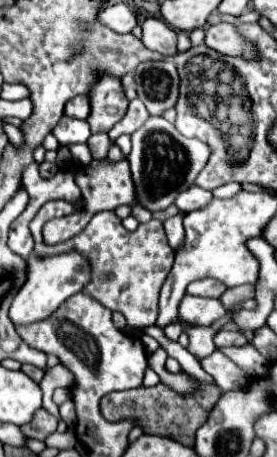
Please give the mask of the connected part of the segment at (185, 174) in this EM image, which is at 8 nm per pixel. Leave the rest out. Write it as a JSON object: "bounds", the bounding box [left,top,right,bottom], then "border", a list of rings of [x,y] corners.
{"bounds":[127,117,211,213],"border":[[[149,117],[143,127],[131,135],[131,145],[133,147],[127,161],[135,181],[135,195],[139,197],[137,205],[151,213],[167,209],[181,191],[189,189],[211,155],[211,149],[205,143],[183,137],[175,125],[163,117]]]}

